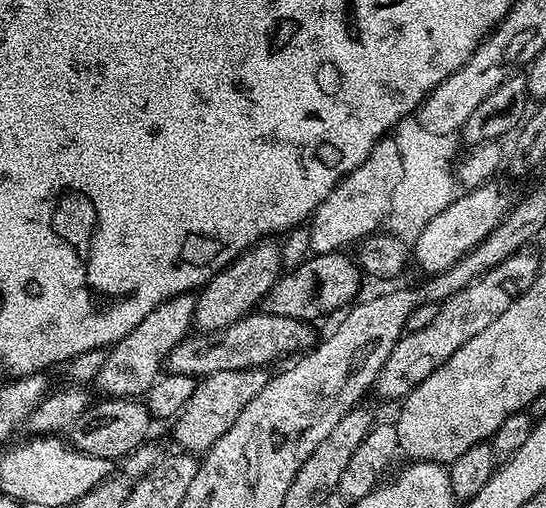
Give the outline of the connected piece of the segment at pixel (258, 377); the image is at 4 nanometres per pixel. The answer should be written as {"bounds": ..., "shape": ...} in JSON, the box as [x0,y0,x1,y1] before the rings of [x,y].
{"bounds":[172,368,270,455],"shape":[[[266,368],[219,371],[202,378],[172,422],[173,441],[177,444],[175,446],[195,455],[208,452],[219,436],[225,435],[231,424],[235,423],[247,403],[266,386],[269,378],[270,374]]]}

